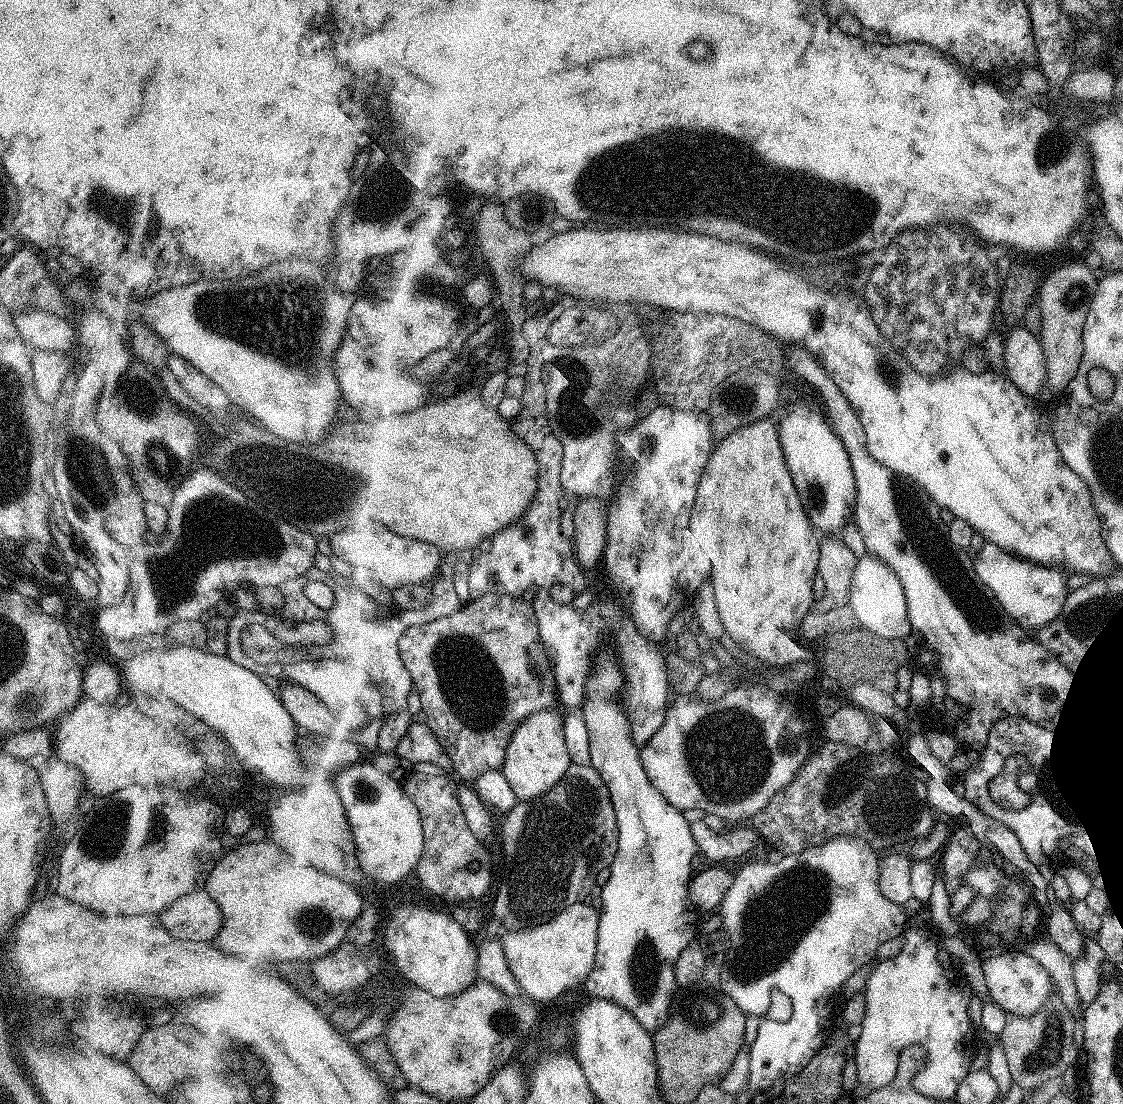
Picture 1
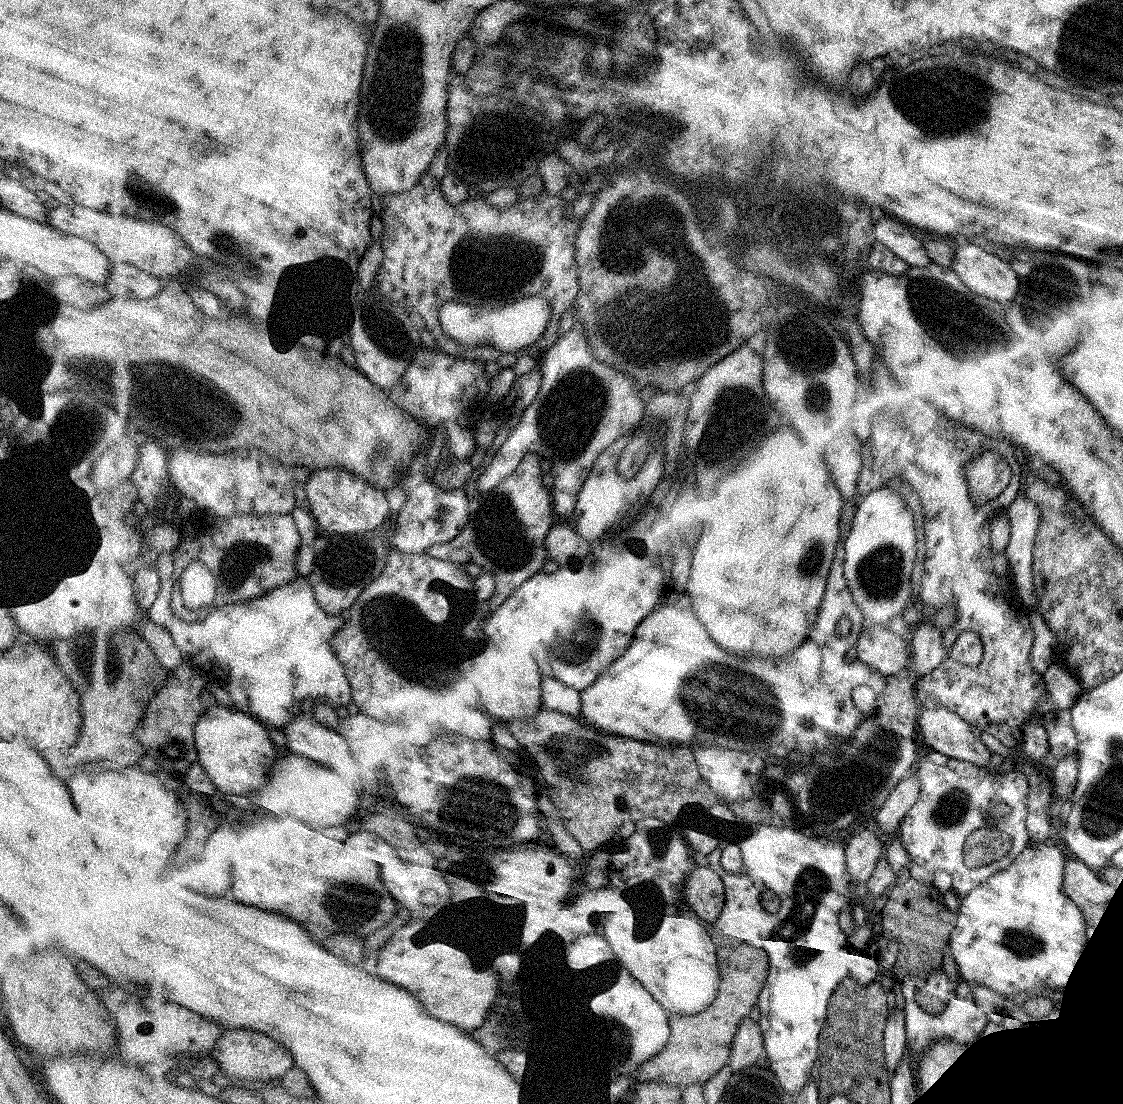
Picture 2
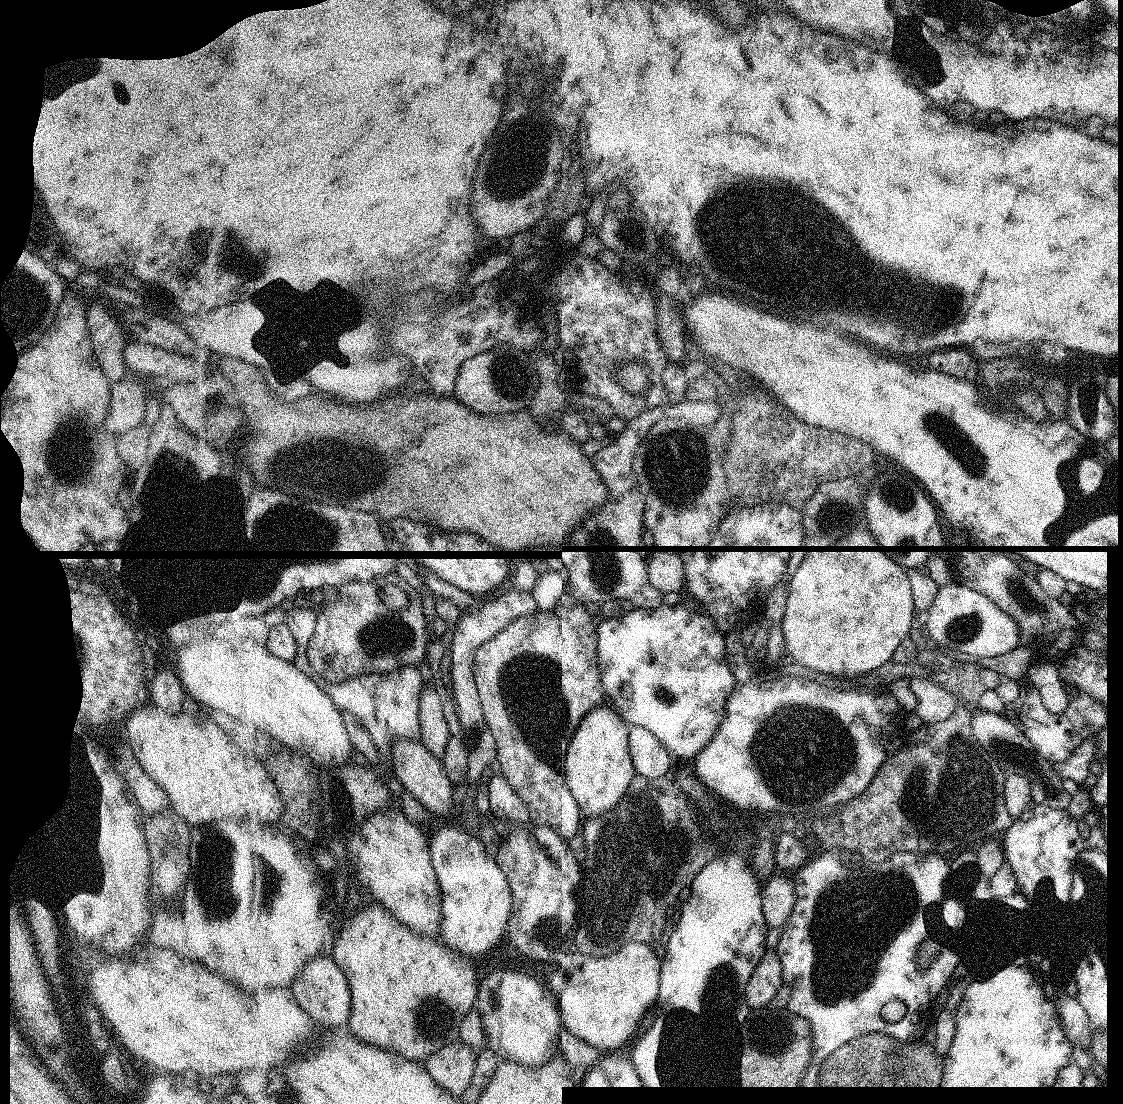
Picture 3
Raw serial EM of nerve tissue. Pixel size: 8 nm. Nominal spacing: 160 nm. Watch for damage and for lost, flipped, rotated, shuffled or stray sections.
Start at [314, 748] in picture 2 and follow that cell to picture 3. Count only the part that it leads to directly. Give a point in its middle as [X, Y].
[417, 769]

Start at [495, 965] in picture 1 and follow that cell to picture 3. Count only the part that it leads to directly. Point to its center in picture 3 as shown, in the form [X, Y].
[580, 1054]

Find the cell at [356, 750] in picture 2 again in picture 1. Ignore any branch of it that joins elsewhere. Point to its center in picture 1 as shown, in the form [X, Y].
[421, 743]

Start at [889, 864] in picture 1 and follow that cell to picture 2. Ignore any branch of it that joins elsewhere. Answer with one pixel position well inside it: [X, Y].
[863, 853]

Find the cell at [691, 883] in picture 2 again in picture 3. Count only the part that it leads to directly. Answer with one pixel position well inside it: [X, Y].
[765, 984]

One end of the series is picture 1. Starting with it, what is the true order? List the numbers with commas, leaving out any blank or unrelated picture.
1, 3, 2

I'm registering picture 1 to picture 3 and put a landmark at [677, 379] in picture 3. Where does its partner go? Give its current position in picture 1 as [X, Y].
[559, 310]

